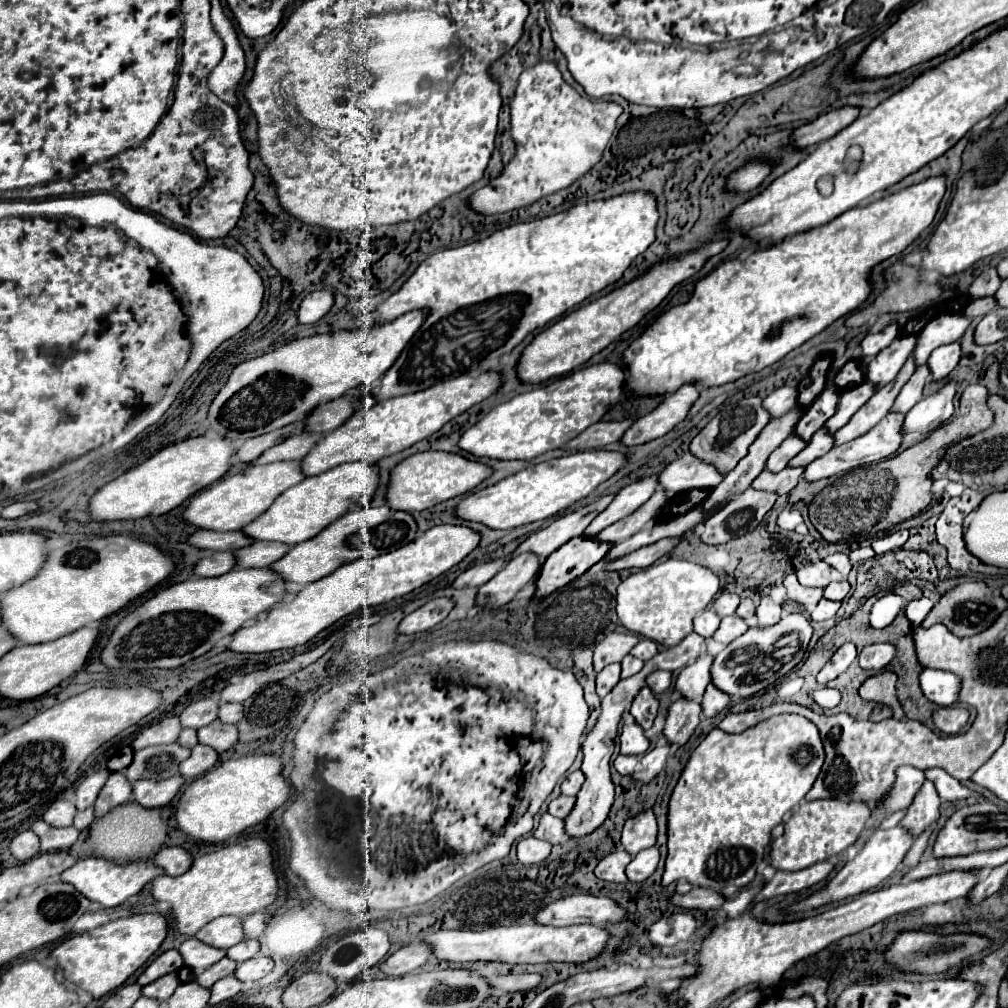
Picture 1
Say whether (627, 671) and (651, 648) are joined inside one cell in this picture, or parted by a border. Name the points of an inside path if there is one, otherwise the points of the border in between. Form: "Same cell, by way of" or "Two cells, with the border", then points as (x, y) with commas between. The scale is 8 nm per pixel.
Two cells, with the border (630, 654), (632, 657), (637, 657), (638, 659), (641, 659), (644, 662)

